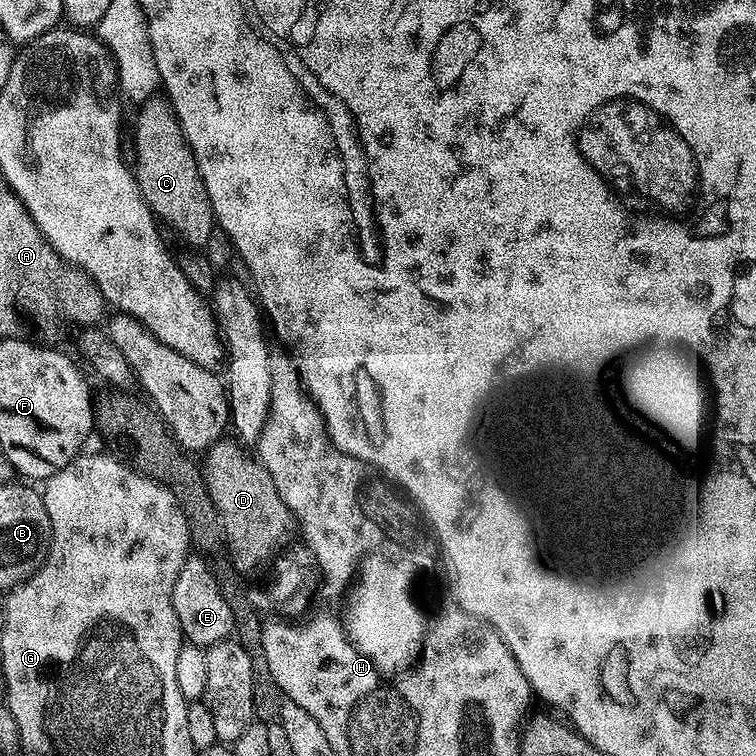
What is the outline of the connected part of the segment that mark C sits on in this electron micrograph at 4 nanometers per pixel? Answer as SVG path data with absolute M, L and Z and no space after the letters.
M153 98L139 112L136 118L134 175L142 190L142 198L146 198L153 216L165 229L173 228L188 244L204 246L214 227L210 198L172 105L167 99Z

